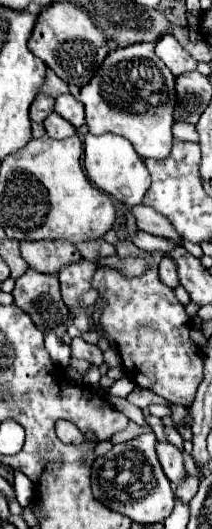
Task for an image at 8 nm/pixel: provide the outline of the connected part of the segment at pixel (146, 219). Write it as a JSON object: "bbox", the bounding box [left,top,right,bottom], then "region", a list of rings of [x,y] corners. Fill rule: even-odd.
{"bbox":[133,205,183,245],"region":[[[137,205],[137,207],[133,207],[133,215],[137,219],[137,229],[141,229],[145,233],[151,233],[155,237],[163,237],[163,239],[167,239],[175,245],[183,243],[181,235],[177,235],[177,231],[173,231],[173,225],[163,215],[153,211],[151,207]]]}

